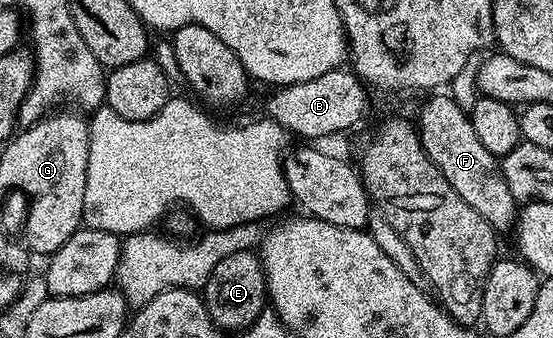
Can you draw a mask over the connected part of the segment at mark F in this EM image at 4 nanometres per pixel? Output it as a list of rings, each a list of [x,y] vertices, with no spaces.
[[[446,94],[431,95],[434,97],[418,112],[416,127],[422,148],[433,164],[438,167],[440,174],[448,178],[452,190],[456,190],[456,194],[460,194],[460,198],[464,198],[464,202],[468,202],[468,206],[472,206],[472,210],[480,214],[480,218],[487,220],[494,227],[495,233],[509,233],[516,219],[516,201],[512,198],[512,190],[508,190],[508,182],[504,182],[499,157],[488,154],[488,149],[480,143],[476,130],[472,130],[469,111],[465,107],[462,109],[452,97],[442,95]]]

